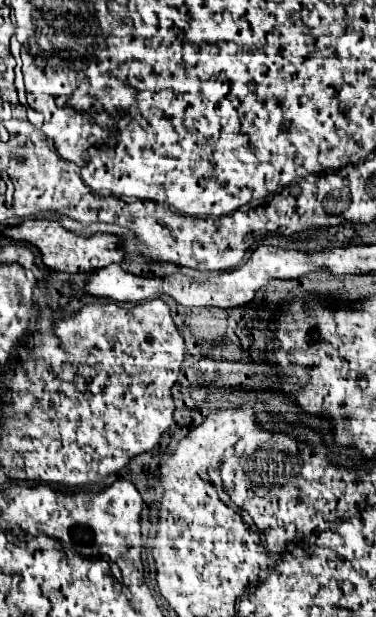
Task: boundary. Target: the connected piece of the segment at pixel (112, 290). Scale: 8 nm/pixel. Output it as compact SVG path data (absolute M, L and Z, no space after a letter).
M108 265L88 277L84 291L92 297L106 297L118 303L138 303L162 295L162 283L126 273L120 265Z

